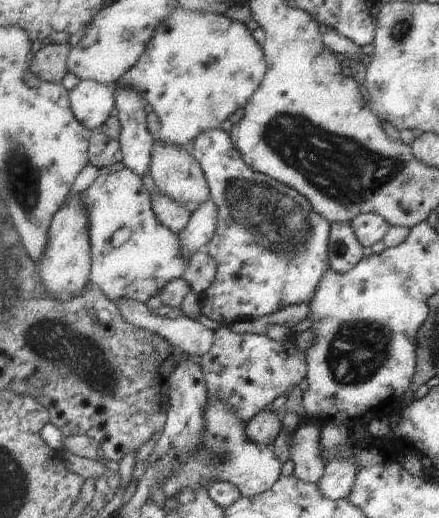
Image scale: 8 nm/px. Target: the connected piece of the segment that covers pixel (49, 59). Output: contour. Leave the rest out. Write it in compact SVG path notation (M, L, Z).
M49 44L33 57L30 71L43 82L60 83L68 75L68 60L71 45Z

